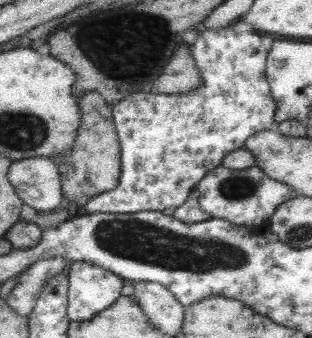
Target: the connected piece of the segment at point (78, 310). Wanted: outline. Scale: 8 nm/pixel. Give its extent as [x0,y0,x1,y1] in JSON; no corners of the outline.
[67,262,120,322]

